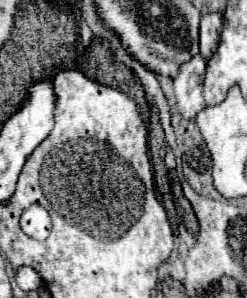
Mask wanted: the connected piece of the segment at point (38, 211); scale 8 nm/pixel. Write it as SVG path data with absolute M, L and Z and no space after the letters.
M30 206L30 210L24 210L20 216L20 226L22 230L36 240L44 240L50 234L52 222L50 222L50 214L46 208L42 206Z

